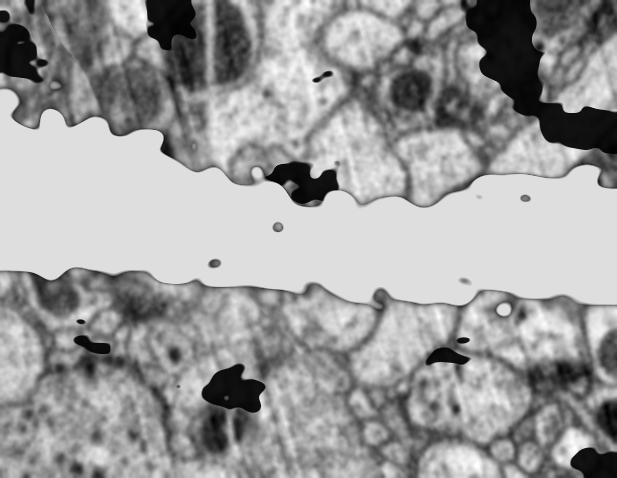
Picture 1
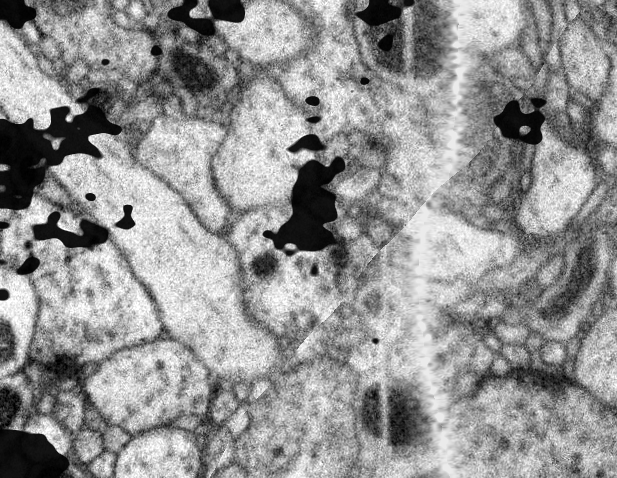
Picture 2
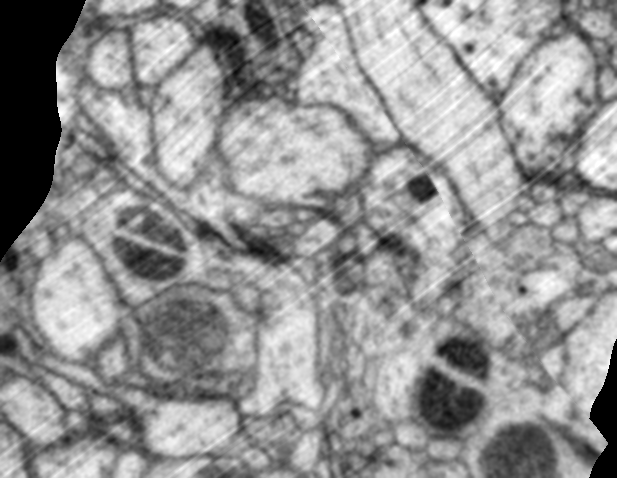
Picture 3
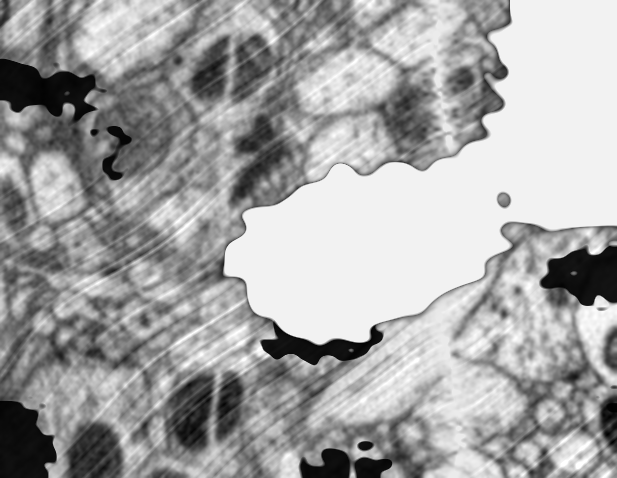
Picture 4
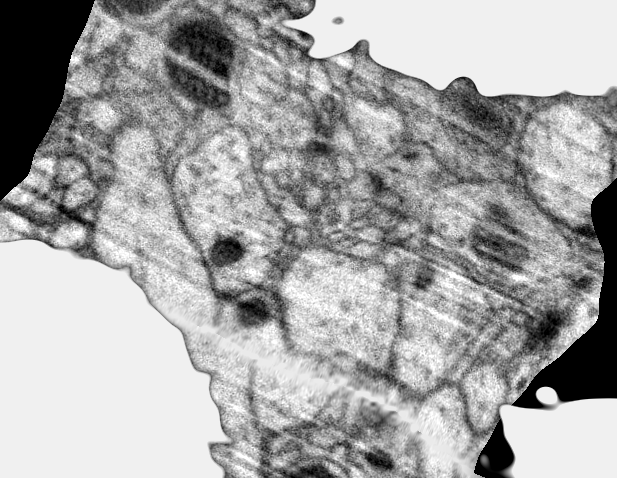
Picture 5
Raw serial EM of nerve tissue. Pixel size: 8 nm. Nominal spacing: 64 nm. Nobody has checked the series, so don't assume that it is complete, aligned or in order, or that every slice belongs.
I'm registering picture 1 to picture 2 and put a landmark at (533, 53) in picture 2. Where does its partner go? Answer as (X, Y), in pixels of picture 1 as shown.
(84, 42)

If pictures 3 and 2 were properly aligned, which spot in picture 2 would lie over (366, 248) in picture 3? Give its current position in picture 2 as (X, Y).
(352, 231)

